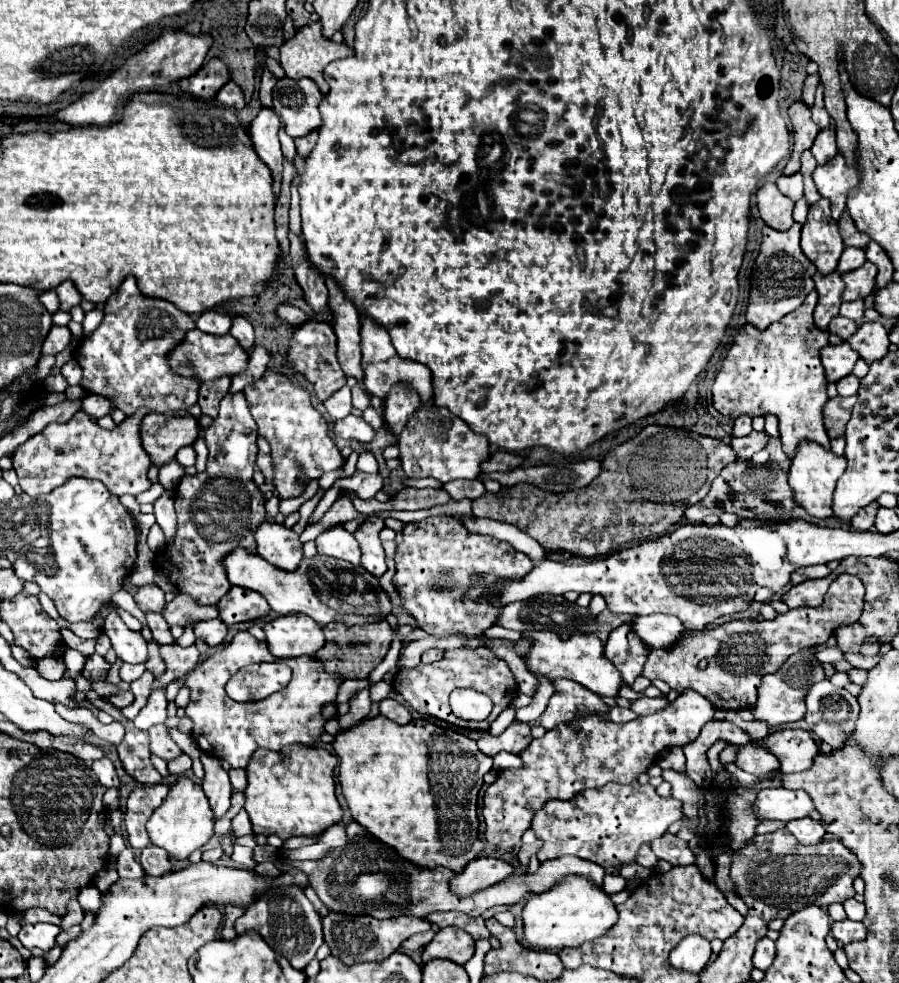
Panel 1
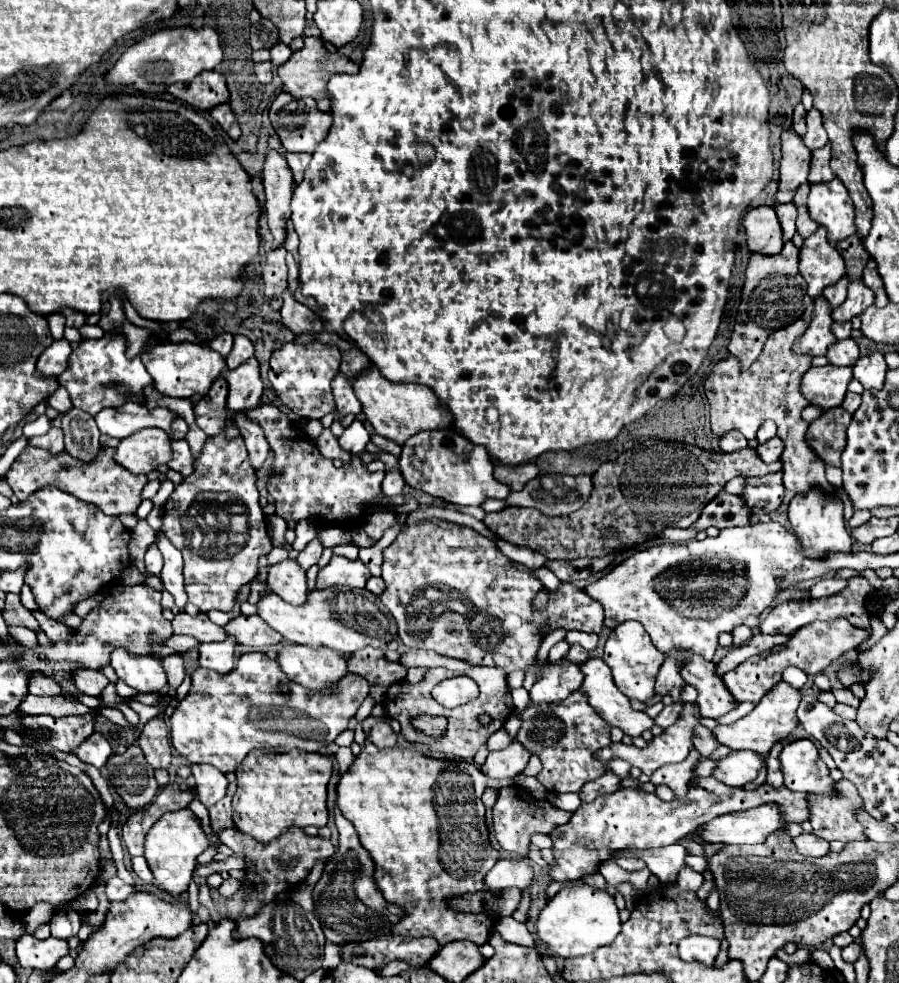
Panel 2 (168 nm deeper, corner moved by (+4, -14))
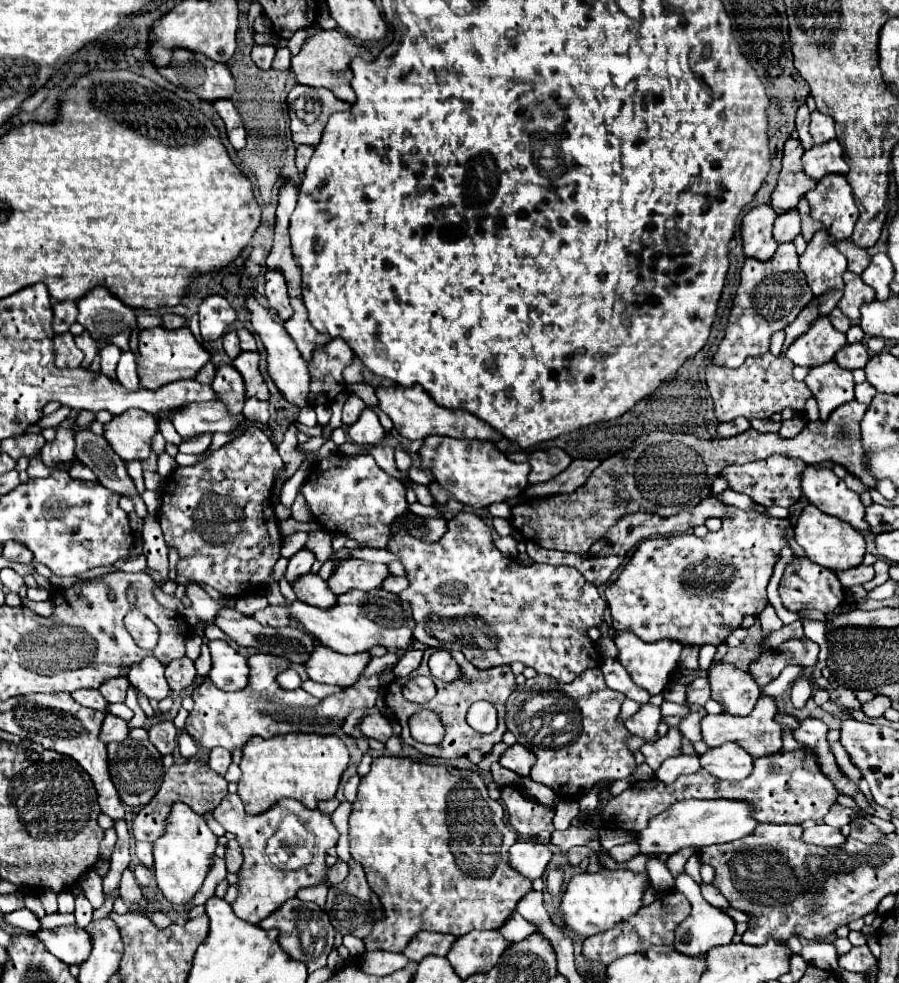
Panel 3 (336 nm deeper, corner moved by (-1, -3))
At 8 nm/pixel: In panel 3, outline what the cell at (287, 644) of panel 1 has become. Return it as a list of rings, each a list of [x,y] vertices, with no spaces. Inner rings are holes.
[[[315,643],[315,651],[311,651],[305,669],[311,681],[317,683],[331,683],[331,685],[355,685],[363,667],[369,661],[369,653],[355,653],[355,655],[341,655]]]

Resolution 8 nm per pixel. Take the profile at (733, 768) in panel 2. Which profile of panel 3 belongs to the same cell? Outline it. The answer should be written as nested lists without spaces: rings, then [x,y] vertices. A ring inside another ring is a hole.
[[[725,743],[723,747],[709,749],[699,759],[701,767],[717,779],[739,781],[753,771],[753,757],[747,755],[747,751],[743,751],[743,747],[739,747],[737,743]]]

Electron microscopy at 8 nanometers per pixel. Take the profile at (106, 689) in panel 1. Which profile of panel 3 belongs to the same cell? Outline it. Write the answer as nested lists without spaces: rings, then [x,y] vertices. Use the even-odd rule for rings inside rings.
[[[167,719],[151,725],[149,741],[159,749],[161,755],[173,753],[173,749],[177,747],[177,729],[175,729],[175,725]]]

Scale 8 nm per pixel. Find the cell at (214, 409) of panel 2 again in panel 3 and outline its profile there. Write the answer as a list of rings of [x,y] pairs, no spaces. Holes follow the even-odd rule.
[[[221,365],[217,369],[217,375],[211,387],[215,395],[219,395],[217,401],[221,401],[227,407],[227,411],[231,411],[233,415],[241,413],[243,399],[245,399],[245,385],[243,385],[243,377],[233,365]]]

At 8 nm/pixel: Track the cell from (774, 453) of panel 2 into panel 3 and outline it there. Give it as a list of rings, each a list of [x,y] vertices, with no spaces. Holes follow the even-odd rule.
[[[797,417],[797,419],[783,421],[783,423],[781,423],[781,429],[779,429],[779,437],[781,437],[781,439],[791,439],[791,437],[795,437],[795,435],[805,427],[805,423],[807,423],[805,417]]]

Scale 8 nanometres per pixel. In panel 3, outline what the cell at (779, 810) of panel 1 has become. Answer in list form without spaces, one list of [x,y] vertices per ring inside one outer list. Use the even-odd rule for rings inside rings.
[[[689,799],[671,805],[667,811],[651,819],[649,827],[637,835],[637,843],[641,847],[641,853],[663,857],[683,847],[707,847],[747,837],[751,835],[751,831],[755,831],[757,825],[759,821],[755,821],[753,807],[749,803],[731,799],[715,799],[715,801]]]

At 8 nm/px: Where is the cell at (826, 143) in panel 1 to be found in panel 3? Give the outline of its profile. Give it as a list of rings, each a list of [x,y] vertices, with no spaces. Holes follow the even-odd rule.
[[[831,139],[821,145],[813,145],[803,153],[803,171],[819,181],[827,173],[847,173],[849,167],[843,159],[843,151],[837,139]]]

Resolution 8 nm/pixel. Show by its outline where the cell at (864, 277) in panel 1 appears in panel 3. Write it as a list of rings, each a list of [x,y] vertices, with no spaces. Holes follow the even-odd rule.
[[[845,271],[843,275],[845,279],[845,295],[839,301],[839,309],[843,311],[843,315],[847,315],[849,319],[859,319],[859,307],[863,303],[869,303],[875,299],[875,291],[863,283],[863,279],[851,271]]]

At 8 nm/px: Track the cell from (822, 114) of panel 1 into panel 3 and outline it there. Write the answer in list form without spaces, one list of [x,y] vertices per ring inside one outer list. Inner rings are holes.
[[[821,111],[811,113],[811,137],[815,143],[825,143],[835,137],[835,121],[829,115],[823,115]]]

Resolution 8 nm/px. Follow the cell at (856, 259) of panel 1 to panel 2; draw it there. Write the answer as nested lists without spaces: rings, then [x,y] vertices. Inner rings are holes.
[[[844,276],[838,284],[834,284],[834,286],[828,286],[824,292],[822,292],[822,298],[826,298],[826,302],[830,304],[830,308],[838,308],[842,302],[844,302],[844,298],[846,298],[846,286],[848,286],[848,278]]]

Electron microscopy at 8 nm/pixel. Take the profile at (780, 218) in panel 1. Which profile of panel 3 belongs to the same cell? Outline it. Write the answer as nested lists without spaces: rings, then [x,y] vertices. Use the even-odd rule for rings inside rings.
[[[757,205],[743,217],[741,235],[743,235],[743,251],[747,257],[769,261],[775,255],[779,247],[779,243],[771,233],[775,219],[777,215],[769,205]]]

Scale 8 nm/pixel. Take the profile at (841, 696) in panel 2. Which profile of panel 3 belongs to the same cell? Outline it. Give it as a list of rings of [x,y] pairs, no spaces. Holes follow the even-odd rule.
[[[835,687],[831,691],[831,699],[837,701],[839,705],[843,705],[843,707],[849,707],[849,709],[859,709],[861,707],[859,699],[855,697],[855,691],[847,691],[847,687]]]

